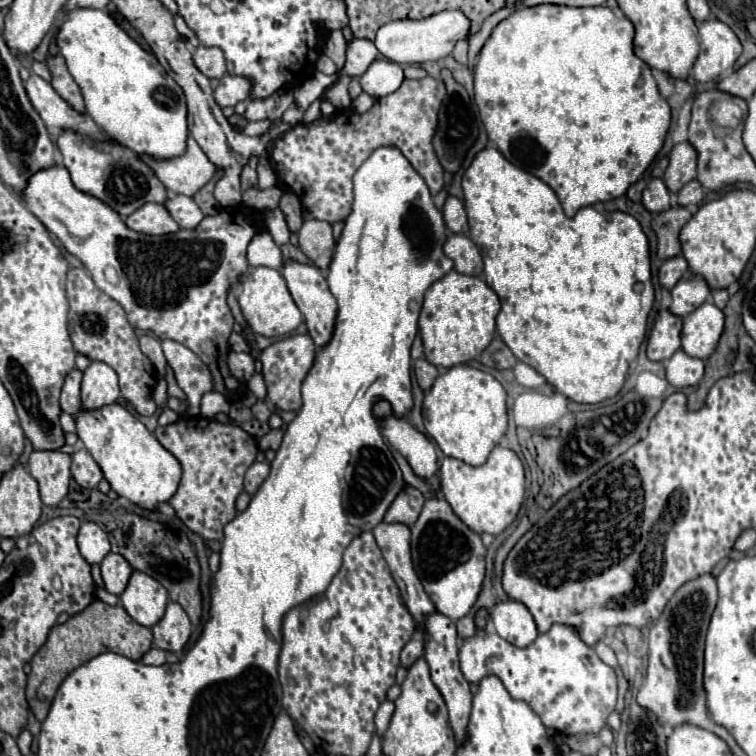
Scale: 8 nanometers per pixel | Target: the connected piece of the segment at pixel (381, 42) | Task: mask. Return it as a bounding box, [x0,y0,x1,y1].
[375,11,469,65]

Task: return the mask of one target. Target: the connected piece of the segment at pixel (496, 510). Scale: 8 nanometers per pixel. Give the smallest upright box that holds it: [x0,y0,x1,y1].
[439,445,525,535]

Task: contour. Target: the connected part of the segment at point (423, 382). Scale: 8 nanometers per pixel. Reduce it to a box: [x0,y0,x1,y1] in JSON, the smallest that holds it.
[415,359,437,393]

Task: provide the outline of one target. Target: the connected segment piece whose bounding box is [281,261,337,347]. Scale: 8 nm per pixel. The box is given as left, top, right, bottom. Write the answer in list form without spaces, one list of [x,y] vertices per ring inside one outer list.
[[[285,261],[281,273],[287,281],[287,287],[289,287],[297,307],[301,309],[301,313],[305,317],[309,335],[313,337],[317,347],[323,347],[323,343],[327,343],[327,339],[331,339],[331,327],[335,327],[335,311],[337,311],[335,297],[331,295],[331,291],[327,291],[327,279],[321,275],[321,271],[317,267],[301,265],[297,261]]]

